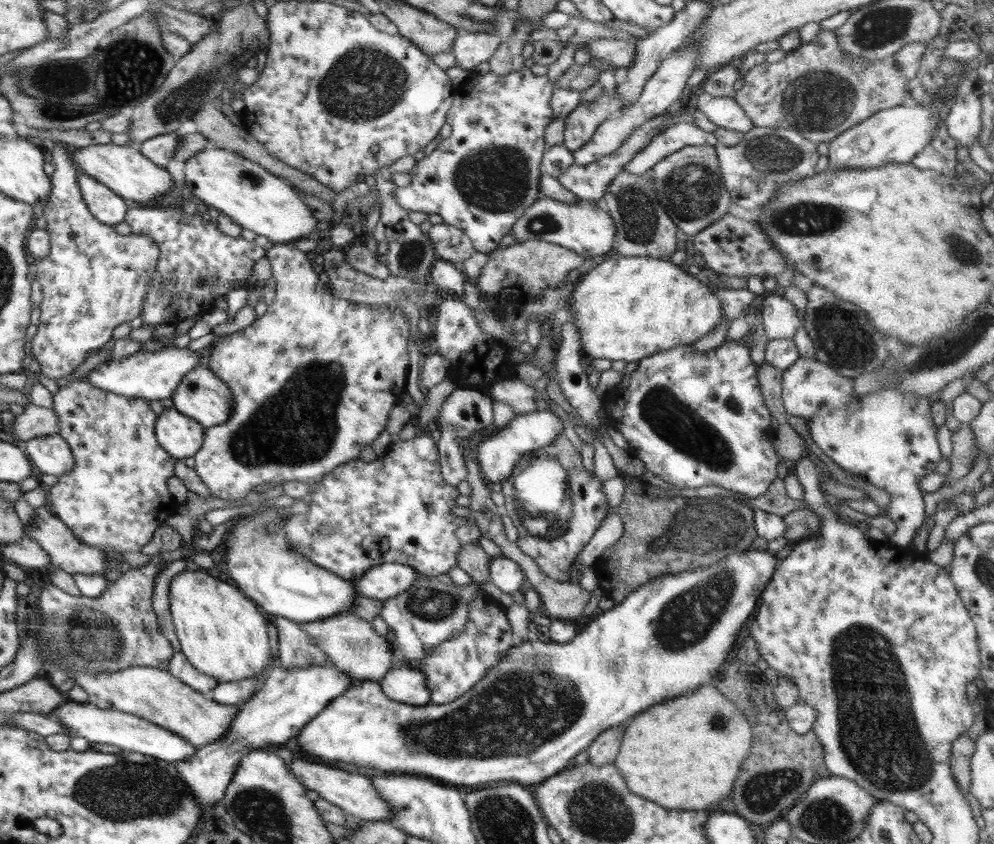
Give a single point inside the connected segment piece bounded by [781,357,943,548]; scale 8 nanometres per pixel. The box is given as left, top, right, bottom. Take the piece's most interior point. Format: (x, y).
(889, 438)

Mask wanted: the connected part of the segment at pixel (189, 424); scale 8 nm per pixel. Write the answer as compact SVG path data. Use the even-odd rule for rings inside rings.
M164 409L155 422L158 444L175 459L194 456L202 446L204 433L205 426L176 409Z

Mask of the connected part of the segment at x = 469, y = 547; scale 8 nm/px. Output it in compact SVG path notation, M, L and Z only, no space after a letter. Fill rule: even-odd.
M478 542L464 543L457 556L458 568L462 568L473 580L473 584L489 580L489 564L491 557L482 549Z

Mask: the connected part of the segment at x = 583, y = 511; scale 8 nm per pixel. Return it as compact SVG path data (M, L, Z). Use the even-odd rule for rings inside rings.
M560 433L548 446L525 453L514 466L512 476L501 485L505 497L503 513L512 519L513 527L517 529L518 538L515 543L524 554L533 558L540 572L554 580L570 582L571 564L575 562L577 554L590 542L611 509L603 489L607 484L598 480L595 474L586 472L581 453L576 451L564 433Z

